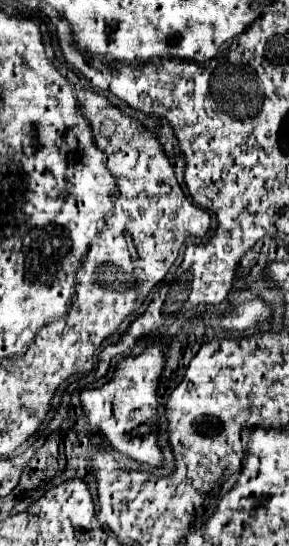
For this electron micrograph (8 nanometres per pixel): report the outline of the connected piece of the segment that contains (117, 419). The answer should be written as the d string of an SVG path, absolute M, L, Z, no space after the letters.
M155 340L139 356L119 360L115 374L107 384L101 388L83 390L79 396L81 410L93 432L103 432L113 450L151 466L163 466L163 456L157 444L159 434L155 432L153 424L157 422L157 390L165 370L165 346L165 340Z

